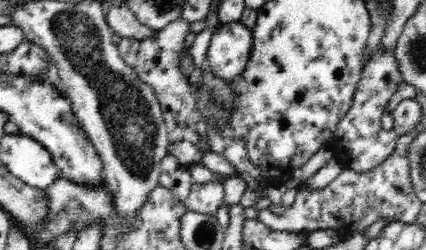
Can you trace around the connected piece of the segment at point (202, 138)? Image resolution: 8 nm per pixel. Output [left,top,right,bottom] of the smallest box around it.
[117,19,209,203]

